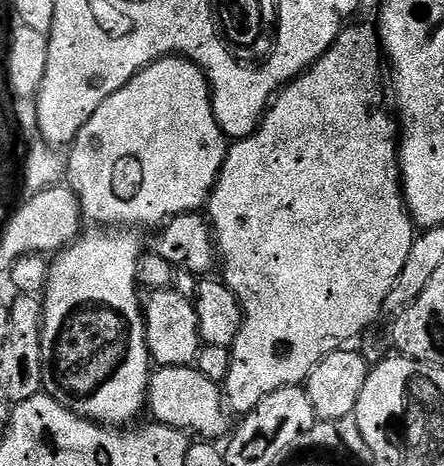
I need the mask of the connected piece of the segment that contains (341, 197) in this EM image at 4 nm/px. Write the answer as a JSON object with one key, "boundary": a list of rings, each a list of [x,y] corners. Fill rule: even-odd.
{"boundary":[[[356,24],[348,25],[337,36],[334,42],[324,54],[319,57],[311,69],[299,75],[299,77],[287,83],[273,99],[273,105],[268,109],[267,113],[263,116],[263,121],[259,123],[258,130],[249,138],[241,138],[230,143],[227,159],[223,165],[223,171],[219,173],[217,184],[211,193],[211,199],[207,201],[205,207],[206,217],[209,219],[213,237],[217,247],[217,258],[221,263],[221,270],[223,266],[223,274],[221,274],[221,281],[230,288],[235,294],[235,299],[238,300],[239,306],[243,309],[243,327],[237,332],[235,342],[229,347],[231,352],[231,363],[229,364],[229,376],[225,383],[225,402],[232,411],[237,412],[236,415],[242,416],[250,412],[253,408],[257,408],[257,404],[261,404],[261,400],[265,400],[265,396],[269,396],[269,392],[277,392],[277,388],[285,388],[286,386],[297,386],[306,383],[308,376],[313,372],[313,368],[317,368],[317,364],[321,364],[321,360],[325,356],[329,356],[334,350],[342,350],[354,338],[359,338],[375,321],[378,320],[382,314],[385,314],[385,307],[389,300],[389,292],[393,292],[393,284],[397,284],[397,276],[401,276],[401,268],[405,268],[405,260],[409,260],[409,251],[413,249],[417,237],[417,227],[415,219],[411,217],[411,213],[407,211],[407,201],[403,199],[403,183],[401,181],[401,167],[399,165],[399,148],[401,130],[397,125],[396,119],[391,118],[382,110],[383,98],[379,93],[383,90],[383,70],[379,65],[384,65],[385,55],[379,44],[379,36],[374,25],[371,26],[355,26]]]}

